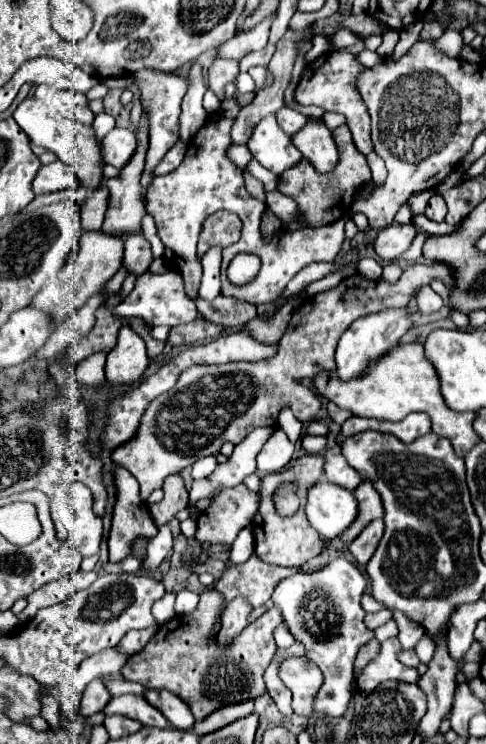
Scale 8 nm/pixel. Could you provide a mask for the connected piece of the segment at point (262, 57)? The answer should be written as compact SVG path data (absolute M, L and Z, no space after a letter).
M268 43L266 49L260 49L260 51L256 51L256 53L248 53L248 55L240 61L240 69L242 69L242 71L248 71L252 65L268 65L270 59L272 59L272 55L274 55L274 45Z

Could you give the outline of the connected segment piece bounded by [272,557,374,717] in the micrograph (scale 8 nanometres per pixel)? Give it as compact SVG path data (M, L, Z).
M340 557L318 573L298 573L280 581L272 593L272 601L280 607L290 633L306 647L308 657L324 673L324 685L314 701L316 711L340 717L348 707L354 659L360 647L374 637L374 631L364 625L364 609L360 605L364 591L366 577L360 567Z

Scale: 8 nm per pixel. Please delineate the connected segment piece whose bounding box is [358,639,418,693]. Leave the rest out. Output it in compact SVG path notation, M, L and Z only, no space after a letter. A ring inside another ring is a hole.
M388 639L384 643L380 643L378 655L362 669L362 675L358 677L358 691L368 693L384 681L416 683L418 681L418 671L402 665L396 657L400 649L402 647L400 647L398 639Z

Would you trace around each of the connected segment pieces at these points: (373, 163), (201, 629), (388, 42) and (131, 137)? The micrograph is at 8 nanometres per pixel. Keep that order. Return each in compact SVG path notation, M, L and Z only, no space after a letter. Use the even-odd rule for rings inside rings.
M370 153L366 159L368 159L368 165L370 165L370 169L372 169L372 179L374 179L376 183L384 183L384 177L386 177L384 161L382 161L376 153Z
M208 589L208 591L200 593L198 609L190 615L176 615L170 621L162 623L158 627L156 635L150 639L150 643L140 653L134 653L126 661L126 665L122 667L122 677L126 681L142 683L148 689L166 689L166 691L176 693L180 699L184 699L188 703L196 721L202 721L204 717L208 717L210 713L214 713L216 709L220 709L224 705L234 705L240 701L262 697L266 693L264 671L276 653L276 641L274 641L272 633L282 621L280 611L276 607L272 607L262 617L258 617L254 623L246 625L244 631L240 635L236 635L228 645L220 645L216 641L216 637L212 637L212 627L216 625L217 619L224 610L223 602L222 595L215 589Z
M385 28L383 31L383 35L382 35L382 43L380 45L380 47L378 47L377 49L377 53L384 57L384 55L386 56L390 56L393 51L393 48L395 47L395 45L397 44L398 40L399 40L399 33L400 30L396 30L396 29L390 29L390 28Z
M114 127L102 139L102 151L100 153L108 165L122 169L128 163L128 159L132 157L132 153L136 151L136 147L138 147L138 139L136 139L134 131Z

